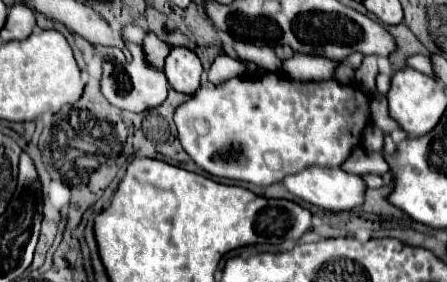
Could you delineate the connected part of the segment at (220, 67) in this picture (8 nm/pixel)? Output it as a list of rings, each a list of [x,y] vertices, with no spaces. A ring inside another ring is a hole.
[[[217,54],[213,64],[211,64],[211,70],[209,70],[209,80],[211,82],[223,82],[227,78],[233,78],[233,76],[243,76],[247,72],[247,64],[243,60],[237,60],[237,58],[231,58],[227,54]]]

